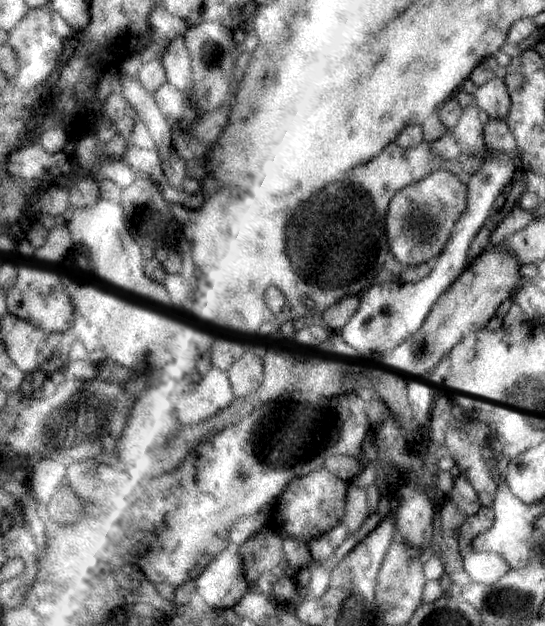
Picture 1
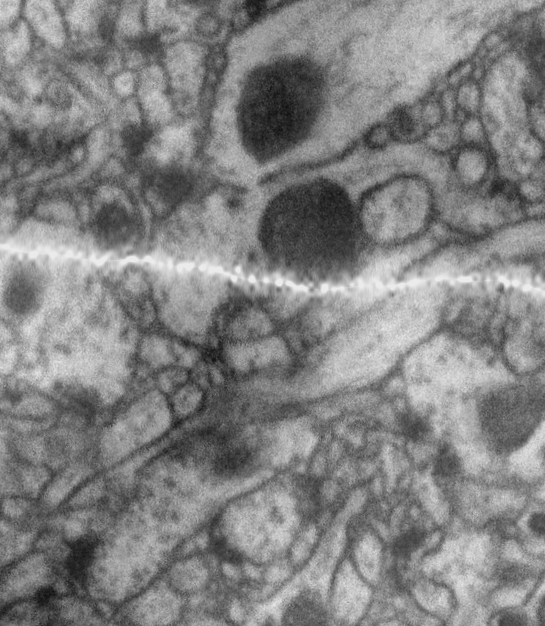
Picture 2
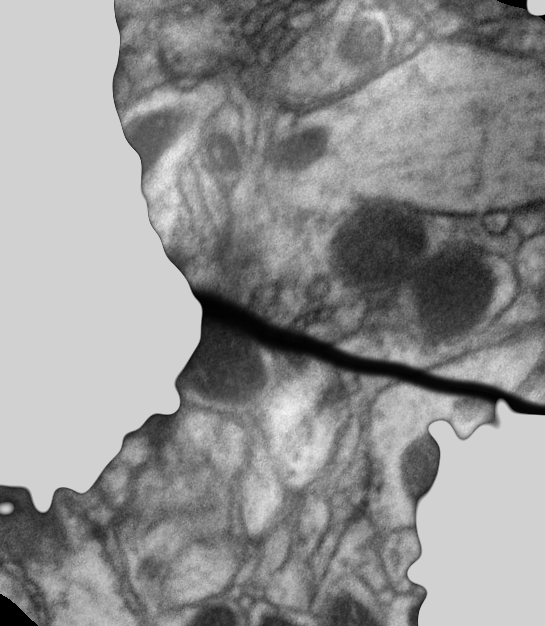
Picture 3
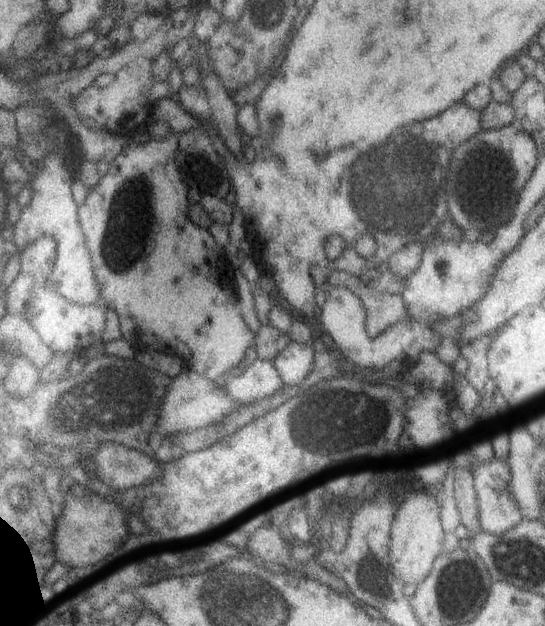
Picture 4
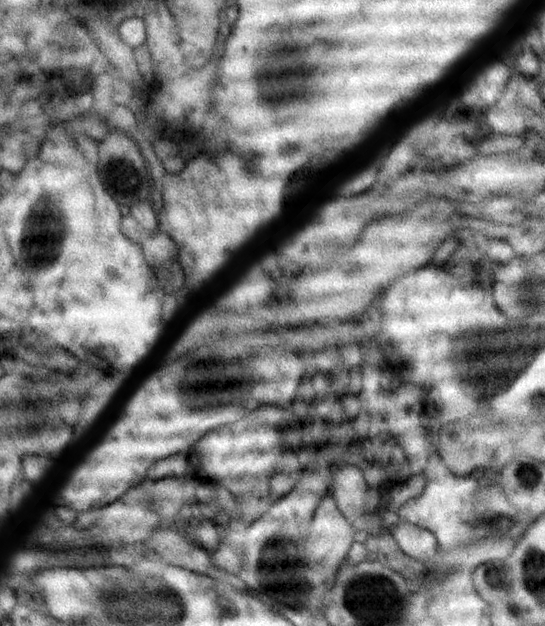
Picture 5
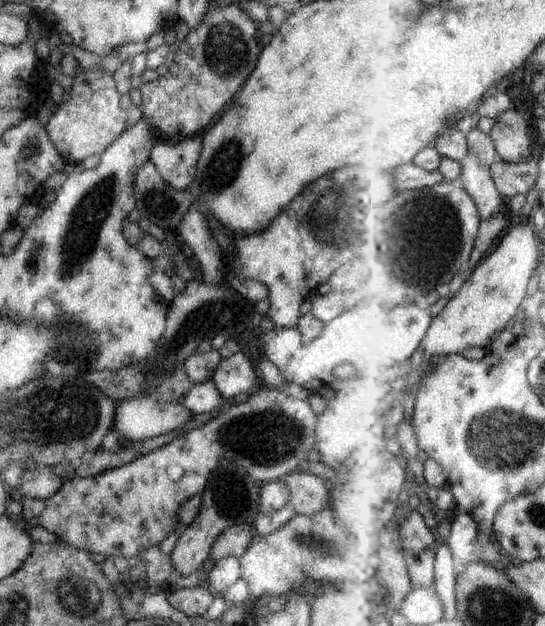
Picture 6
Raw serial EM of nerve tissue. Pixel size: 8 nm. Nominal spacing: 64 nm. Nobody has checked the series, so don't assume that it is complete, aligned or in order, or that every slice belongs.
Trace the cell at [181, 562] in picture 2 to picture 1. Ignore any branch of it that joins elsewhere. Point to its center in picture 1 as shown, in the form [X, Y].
[265, 551]

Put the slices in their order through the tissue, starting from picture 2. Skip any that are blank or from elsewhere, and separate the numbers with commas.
2, 5, 1, 4, 3, 6

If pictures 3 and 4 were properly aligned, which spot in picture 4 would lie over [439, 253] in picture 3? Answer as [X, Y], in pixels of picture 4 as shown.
[449, 155]

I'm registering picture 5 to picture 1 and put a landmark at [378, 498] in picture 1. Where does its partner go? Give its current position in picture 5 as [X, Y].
[306, 454]

